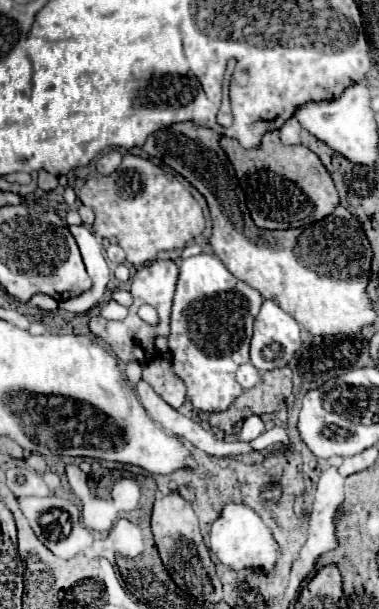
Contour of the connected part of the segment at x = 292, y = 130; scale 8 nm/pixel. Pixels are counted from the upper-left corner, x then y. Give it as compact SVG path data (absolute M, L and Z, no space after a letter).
M289 118L283 126L281 126L281 142L283 144L299 144L299 122L295 118Z

